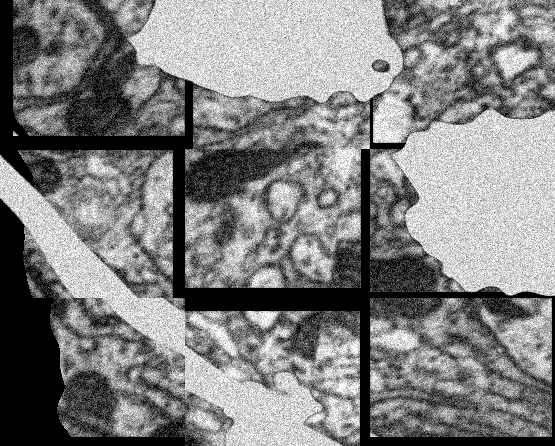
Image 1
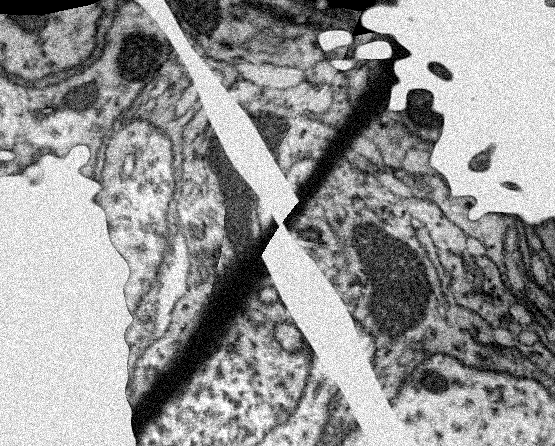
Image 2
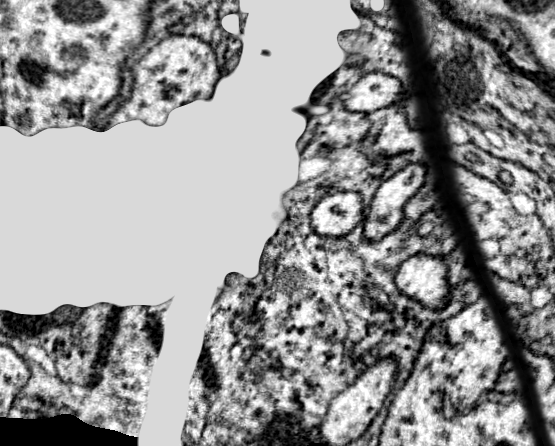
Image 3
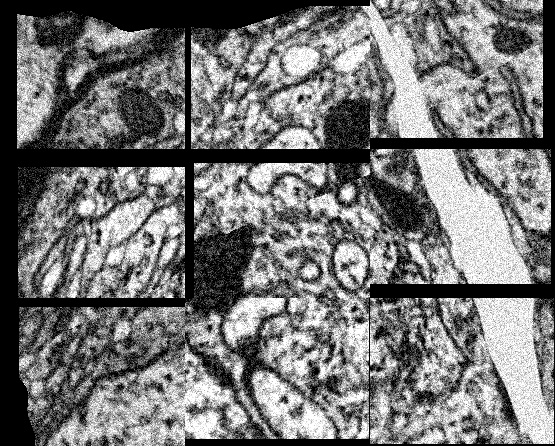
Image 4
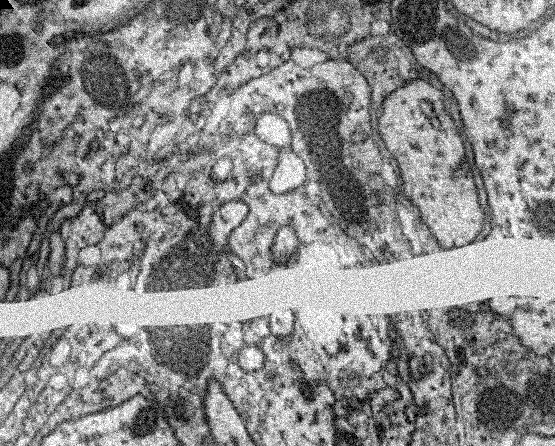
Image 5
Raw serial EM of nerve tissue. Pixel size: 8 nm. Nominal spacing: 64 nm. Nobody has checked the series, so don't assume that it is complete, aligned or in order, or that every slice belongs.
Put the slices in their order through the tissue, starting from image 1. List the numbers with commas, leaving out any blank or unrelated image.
1, 5, 2, 4, 3

